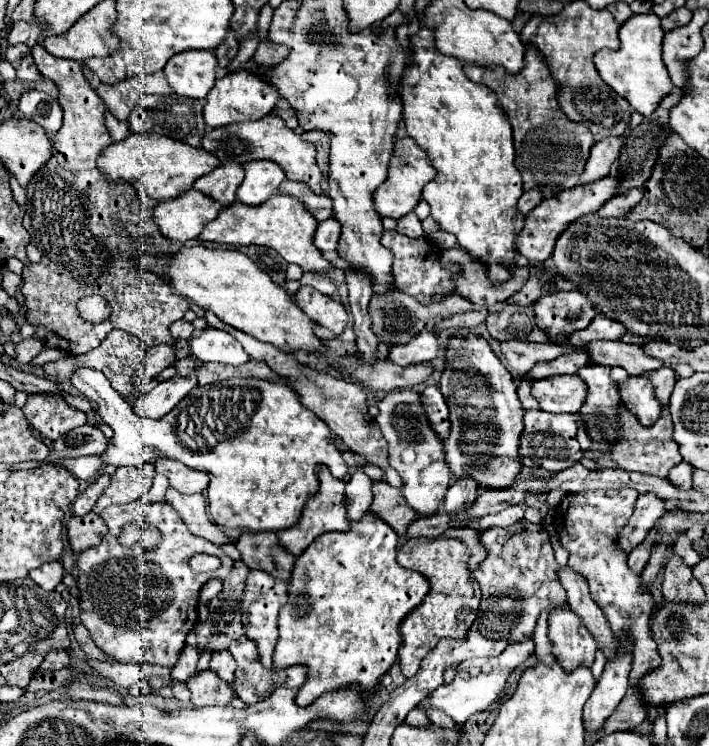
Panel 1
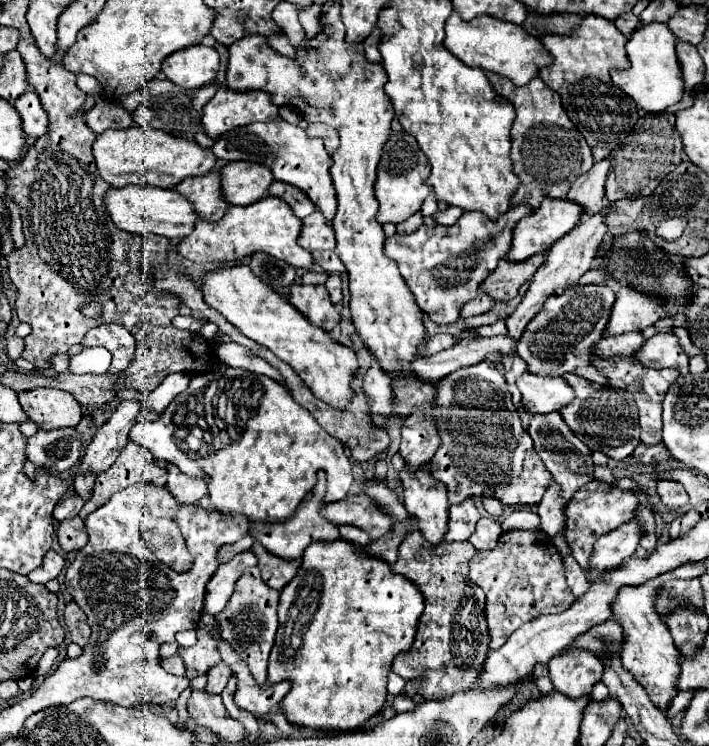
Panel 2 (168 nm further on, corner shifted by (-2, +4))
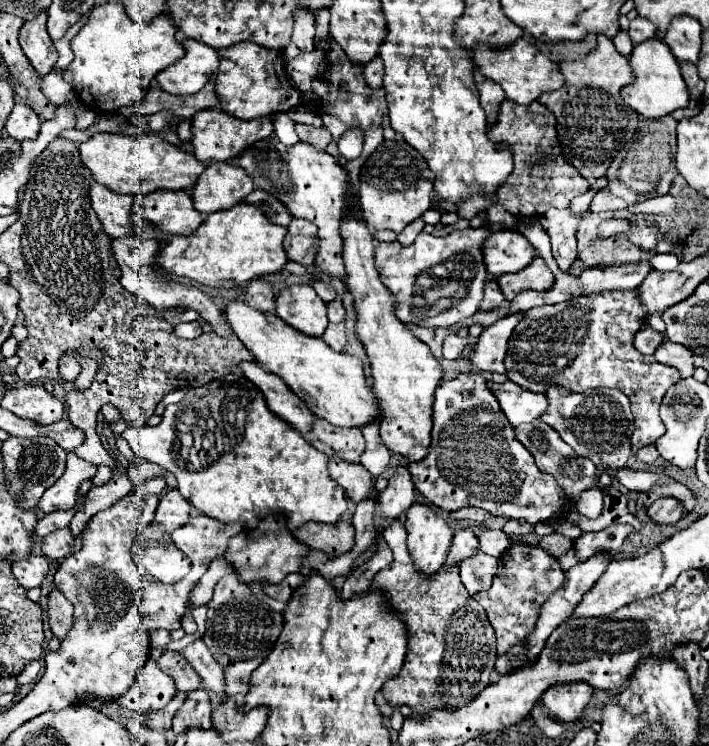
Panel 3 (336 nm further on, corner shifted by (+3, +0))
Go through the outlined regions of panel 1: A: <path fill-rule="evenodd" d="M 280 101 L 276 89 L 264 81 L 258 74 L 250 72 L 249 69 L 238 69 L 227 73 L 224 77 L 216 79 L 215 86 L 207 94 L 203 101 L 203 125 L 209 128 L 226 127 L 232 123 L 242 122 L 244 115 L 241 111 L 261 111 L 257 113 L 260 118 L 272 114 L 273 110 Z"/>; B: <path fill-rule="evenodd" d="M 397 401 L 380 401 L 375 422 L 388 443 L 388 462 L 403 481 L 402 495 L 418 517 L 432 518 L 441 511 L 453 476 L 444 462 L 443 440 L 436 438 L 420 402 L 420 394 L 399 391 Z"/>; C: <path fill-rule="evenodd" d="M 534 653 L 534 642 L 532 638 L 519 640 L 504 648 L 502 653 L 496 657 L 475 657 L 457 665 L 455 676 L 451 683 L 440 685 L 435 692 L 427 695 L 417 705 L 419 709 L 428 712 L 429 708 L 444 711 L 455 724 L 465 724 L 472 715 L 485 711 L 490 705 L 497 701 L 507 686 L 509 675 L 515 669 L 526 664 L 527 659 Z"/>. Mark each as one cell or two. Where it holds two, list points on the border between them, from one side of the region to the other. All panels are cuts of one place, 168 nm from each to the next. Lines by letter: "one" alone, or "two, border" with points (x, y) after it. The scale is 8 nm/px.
A: one
B: one
C: one

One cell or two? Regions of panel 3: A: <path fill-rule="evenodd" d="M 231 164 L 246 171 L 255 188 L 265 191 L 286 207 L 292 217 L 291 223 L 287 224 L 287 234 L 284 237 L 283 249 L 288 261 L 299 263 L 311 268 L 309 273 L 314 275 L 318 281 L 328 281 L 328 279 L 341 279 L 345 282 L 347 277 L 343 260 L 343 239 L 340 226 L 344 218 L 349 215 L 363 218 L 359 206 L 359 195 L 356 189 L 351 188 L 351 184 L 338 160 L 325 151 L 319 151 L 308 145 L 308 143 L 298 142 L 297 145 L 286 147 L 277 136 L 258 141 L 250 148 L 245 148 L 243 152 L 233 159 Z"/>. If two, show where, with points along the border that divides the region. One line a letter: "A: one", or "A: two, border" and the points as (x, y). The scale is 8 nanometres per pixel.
A: two, border (292, 218), (306, 218), (317, 228), (317, 242), (311, 268)

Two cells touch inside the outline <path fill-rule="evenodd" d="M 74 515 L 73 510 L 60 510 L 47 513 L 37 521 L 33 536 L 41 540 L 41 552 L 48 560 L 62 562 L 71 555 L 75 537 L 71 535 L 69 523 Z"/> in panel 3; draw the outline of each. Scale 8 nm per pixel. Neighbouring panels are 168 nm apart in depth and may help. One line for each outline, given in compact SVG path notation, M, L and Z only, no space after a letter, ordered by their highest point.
M60 510L47 513L40 521L37 521L35 532L33 532L34 539L44 538L49 533L52 533L52 531L56 531L56 529L69 527L69 523L74 515L75 513L73 510Z
M63 527L62 529L56 529L41 538L41 549L43 556L46 556L48 560L54 560L54 562L62 562L67 559L72 553L74 547L73 535L69 527Z

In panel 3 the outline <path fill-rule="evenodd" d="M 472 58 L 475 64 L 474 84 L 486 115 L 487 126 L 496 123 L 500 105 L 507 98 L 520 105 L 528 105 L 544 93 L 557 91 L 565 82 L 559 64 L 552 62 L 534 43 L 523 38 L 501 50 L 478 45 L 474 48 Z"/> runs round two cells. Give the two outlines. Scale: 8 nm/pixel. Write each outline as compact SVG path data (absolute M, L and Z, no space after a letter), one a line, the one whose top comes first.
M523 38L501 50L478 45L474 48L472 58L475 68L478 68L488 79L498 83L506 97L520 105L528 105L538 100L544 93L557 91L565 82L559 64L552 62L545 53L537 49L534 43Z
M478 68L473 71L473 79L486 115L487 126L491 126L496 123L500 105L507 99L506 94L498 83L485 77Z

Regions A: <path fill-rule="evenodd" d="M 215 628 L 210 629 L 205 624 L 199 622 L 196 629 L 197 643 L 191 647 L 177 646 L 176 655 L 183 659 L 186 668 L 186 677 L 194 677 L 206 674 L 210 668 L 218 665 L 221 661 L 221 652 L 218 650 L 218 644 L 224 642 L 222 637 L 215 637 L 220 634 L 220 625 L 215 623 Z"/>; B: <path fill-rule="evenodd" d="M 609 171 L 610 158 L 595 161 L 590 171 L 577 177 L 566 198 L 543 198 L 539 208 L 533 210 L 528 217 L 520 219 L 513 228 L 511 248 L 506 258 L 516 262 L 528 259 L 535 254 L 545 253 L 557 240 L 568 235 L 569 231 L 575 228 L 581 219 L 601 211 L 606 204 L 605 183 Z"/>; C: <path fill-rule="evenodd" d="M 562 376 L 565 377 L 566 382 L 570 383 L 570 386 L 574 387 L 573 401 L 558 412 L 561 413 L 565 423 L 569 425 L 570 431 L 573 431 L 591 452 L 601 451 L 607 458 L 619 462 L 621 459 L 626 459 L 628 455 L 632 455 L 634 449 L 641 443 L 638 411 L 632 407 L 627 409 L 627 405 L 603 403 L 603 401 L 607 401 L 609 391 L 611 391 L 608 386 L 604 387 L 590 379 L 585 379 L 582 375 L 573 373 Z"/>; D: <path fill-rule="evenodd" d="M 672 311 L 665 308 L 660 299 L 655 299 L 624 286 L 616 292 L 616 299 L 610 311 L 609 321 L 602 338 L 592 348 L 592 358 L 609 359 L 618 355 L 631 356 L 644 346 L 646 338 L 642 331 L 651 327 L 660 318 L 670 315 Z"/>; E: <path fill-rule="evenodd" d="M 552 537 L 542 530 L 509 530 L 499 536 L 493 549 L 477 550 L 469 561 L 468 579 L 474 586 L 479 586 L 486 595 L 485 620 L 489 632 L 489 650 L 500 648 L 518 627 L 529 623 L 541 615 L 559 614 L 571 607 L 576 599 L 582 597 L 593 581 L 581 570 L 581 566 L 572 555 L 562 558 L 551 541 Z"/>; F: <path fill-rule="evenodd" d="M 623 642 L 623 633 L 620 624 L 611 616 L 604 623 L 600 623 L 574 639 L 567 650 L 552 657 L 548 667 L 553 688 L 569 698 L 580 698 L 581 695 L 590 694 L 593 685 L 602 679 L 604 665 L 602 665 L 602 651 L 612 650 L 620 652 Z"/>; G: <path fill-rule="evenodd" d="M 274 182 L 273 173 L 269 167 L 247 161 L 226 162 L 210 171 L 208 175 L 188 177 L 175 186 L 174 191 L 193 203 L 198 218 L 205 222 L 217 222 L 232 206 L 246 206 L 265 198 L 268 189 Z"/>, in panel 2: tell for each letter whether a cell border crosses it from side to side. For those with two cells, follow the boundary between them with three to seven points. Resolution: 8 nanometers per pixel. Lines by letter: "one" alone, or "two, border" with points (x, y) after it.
A: one
B: two, border (566, 198), (570, 198), (580, 204), (586, 215)
C: one
D: two, border (641, 332), (633, 330), (616, 335), (602, 336)
E: two, border (562, 558), (564, 577), (575, 599)
F: two, border (568, 648), (580, 647), (588, 649), (601, 658)
G: two, border (220, 167), (221, 195), (232, 205)

